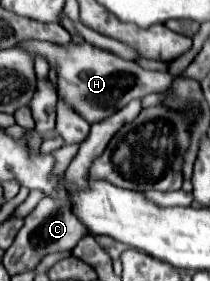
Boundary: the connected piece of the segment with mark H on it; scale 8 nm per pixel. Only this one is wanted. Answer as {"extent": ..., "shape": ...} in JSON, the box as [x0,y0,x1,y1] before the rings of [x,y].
{"extent":[20,40,172,124],"shape":[[[26,40],[20,42],[20,48],[24,48],[32,56],[42,56],[48,60],[48,64],[56,70],[58,76],[58,100],[62,100],[76,114],[86,118],[88,124],[102,122],[104,118],[118,112],[128,102],[144,98],[150,92],[164,92],[172,84],[172,76],[168,72],[144,70],[132,60],[118,58],[116,54],[102,48],[94,48],[90,44],[70,42],[58,46],[52,42]]]}

